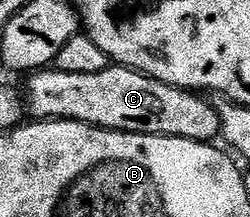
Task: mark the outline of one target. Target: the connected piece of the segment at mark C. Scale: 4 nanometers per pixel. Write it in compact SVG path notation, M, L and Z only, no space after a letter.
M110 65L99 73L63 73L56 69L42 69L28 76L29 88L24 88L23 99L27 111L34 120L52 121L70 119L76 123L86 123L92 127L101 127L104 131L122 131L132 135L166 135L190 139L196 143L213 143L221 133L221 116L218 108L204 103L200 94L172 87L141 71L132 71L130 67Z

